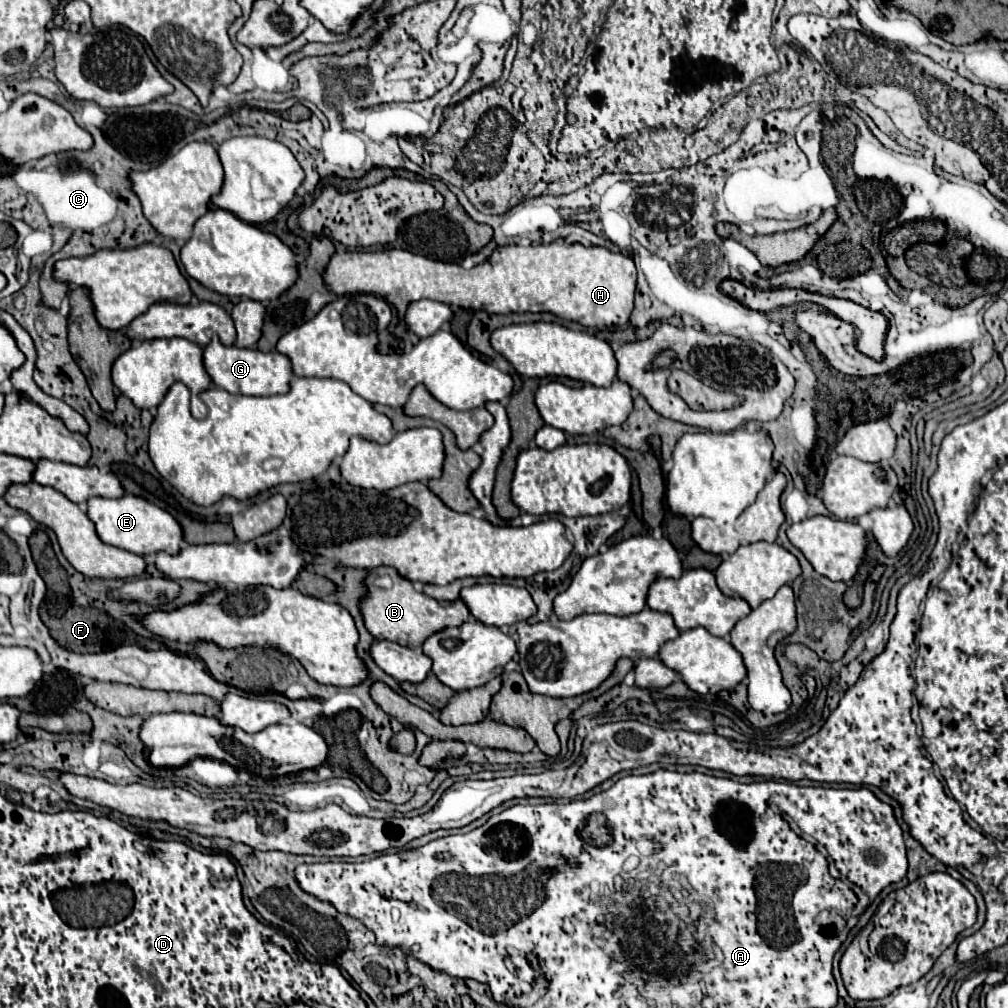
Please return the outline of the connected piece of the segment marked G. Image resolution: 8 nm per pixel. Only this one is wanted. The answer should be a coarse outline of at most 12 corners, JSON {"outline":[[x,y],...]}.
{"outline":[[203,349],[213,385],[241,395],[289,391],[291,361],[277,353]]}

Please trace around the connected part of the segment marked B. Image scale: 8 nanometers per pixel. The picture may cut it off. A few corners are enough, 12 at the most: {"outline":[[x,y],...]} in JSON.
{"outline":[[393,571],[389,589],[359,599],[375,639],[419,647],[469,617],[461,599],[435,601]]}

